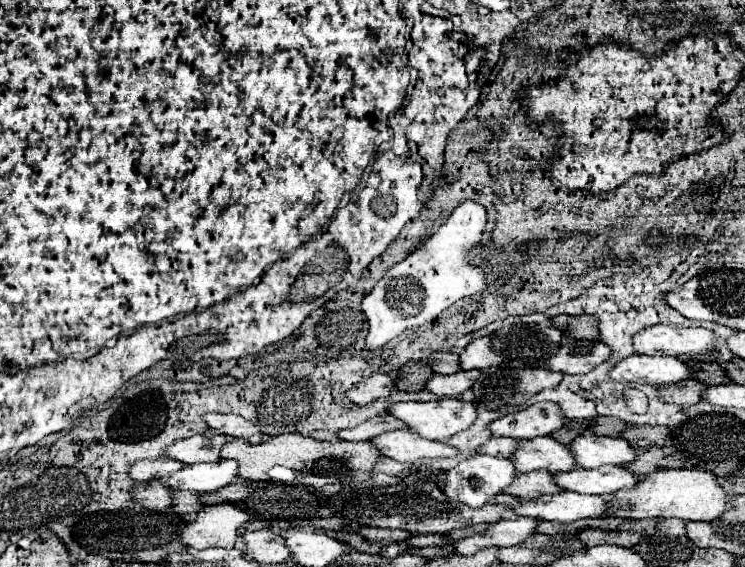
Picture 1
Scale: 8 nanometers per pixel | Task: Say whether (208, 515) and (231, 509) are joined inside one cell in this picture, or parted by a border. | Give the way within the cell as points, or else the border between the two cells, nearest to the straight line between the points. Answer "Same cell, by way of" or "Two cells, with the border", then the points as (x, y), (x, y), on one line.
Same cell, by way of (219, 515)

